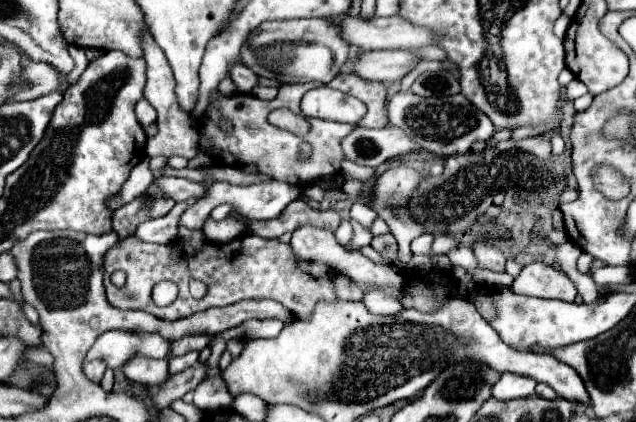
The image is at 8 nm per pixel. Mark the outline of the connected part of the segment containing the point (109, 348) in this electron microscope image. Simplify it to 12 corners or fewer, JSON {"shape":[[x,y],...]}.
{"shape":[[111,330],[101,334],[85,360],[103,358],[117,370],[133,354],[165,358],[159,334]]}

